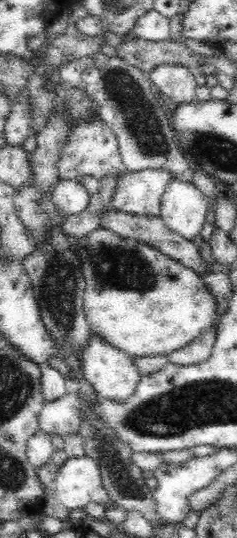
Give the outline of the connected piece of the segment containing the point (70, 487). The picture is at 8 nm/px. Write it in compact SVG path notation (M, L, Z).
M86 455L68 457L58 470L58 475L54 480L51 494L56 498L59 504L62 504L65 508L72 511L76 508L84 508L87 503L92 501L92 495L101 487L101 471L96 459L89 458Z

